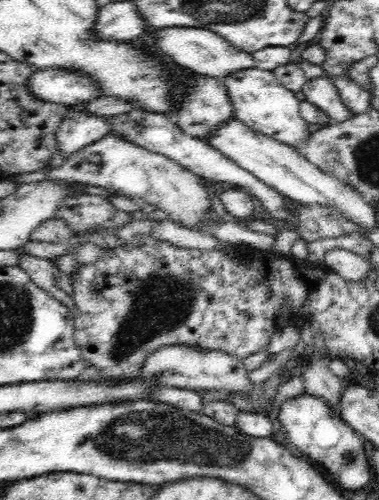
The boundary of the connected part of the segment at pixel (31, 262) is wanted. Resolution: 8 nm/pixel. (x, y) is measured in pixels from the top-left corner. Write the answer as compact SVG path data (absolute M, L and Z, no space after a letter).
M19 253L19 267L24 269L29 277L33 280L35 285L52 295L56 300L61 301L69 307L74 308L74 300L70 294L62 291L57 287L54 282L54 266L49 260L39 260L35 256L29 256L28 254Z

